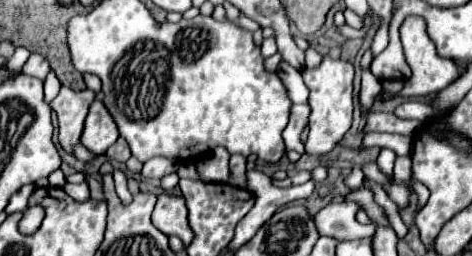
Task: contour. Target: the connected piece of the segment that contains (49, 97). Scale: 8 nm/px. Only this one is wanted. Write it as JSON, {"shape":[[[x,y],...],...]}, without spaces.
{"shape":[[[50,72],[44,80],[44,94],[46,94],[46,102],[52,102],[54,96],[58,96],[58,88],[60,88],[60,80],[56,78],[54,72]]]}

